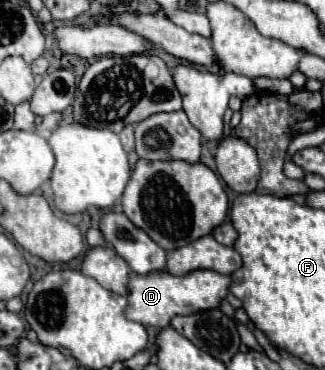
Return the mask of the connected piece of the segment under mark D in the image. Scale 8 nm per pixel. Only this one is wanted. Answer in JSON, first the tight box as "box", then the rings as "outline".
{"box":[124,270,230,328],"outline":[[[166,270],[156,274],[136,274],[132,272],[132,282],[128,282],[128,306],[124,308],[126,318],[140,322],[144,326],[164,328],[170,324],[176,314],[194,314],[208,308],[218,308],[220,300],[228,294],[230,276],[224,276],[214,270],[192,270],[184,276],[172,276]]]}

